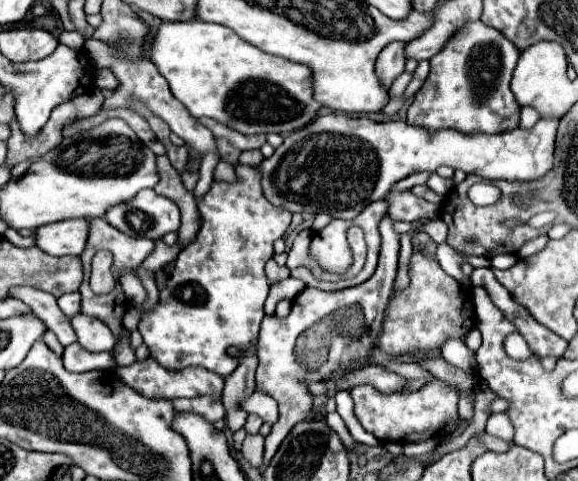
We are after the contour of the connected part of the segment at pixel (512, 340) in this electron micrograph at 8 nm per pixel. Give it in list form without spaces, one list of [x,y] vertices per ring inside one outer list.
[[[511,334],[511,336],[507,338],[507,344],[509,344],[509,352],[513,352],[513,354],[509,354],[509,356],[513,356],[515,360],[527,360],[527,358],[533,356],[531,348],[527,346],[527,342],[523,340],[521,334]]]

